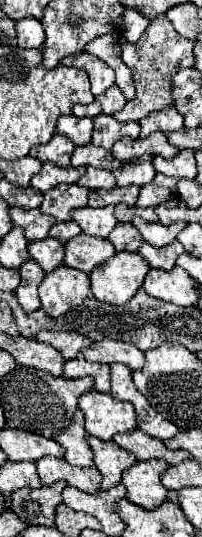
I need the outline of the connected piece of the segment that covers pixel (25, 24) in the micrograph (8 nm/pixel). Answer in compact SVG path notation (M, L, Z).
M24 17L24 21L16 21L16 37L18 37L18 47L40 49L44 43L44 27L38 19Z

